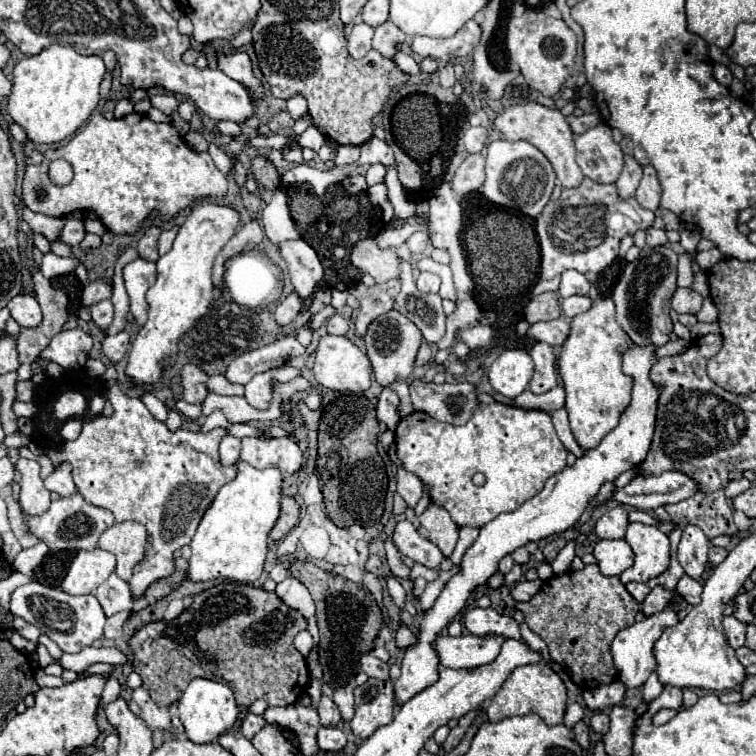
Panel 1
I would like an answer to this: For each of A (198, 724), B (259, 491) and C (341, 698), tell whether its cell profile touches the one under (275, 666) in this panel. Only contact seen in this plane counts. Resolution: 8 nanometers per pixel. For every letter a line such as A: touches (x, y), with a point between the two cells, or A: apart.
A: touches (213, 680)
B: touches (239, 582)
C: apart

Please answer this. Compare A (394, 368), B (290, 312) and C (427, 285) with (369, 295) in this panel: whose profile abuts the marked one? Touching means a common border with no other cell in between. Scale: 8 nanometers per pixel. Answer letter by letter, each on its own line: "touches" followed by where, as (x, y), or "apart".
A: touches (376, 318)
B: apart
C: apart

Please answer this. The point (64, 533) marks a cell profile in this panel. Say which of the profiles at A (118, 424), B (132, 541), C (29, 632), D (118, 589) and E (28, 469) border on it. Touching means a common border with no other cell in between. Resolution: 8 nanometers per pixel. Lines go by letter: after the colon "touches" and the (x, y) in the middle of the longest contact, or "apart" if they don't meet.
A: touches (97, 506)
B: touches (104, 531)
C: apart
D: apart
E: touches (37, 514)

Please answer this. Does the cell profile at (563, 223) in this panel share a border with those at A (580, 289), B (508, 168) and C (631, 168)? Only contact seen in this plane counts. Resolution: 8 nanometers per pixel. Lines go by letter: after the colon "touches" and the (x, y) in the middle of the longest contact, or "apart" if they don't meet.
A: touches (575, 270)
B: touches (542, 210)
C: touches (619, 195)

